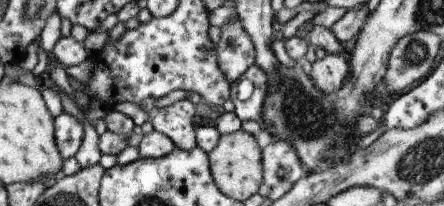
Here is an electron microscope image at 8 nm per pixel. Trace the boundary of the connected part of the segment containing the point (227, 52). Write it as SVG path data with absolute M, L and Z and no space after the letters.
M240 17L226 22L221 30L222 35L216 48L218 66L224 78L231 85L236 85L244 72L254 65L254 44L244 30Z

